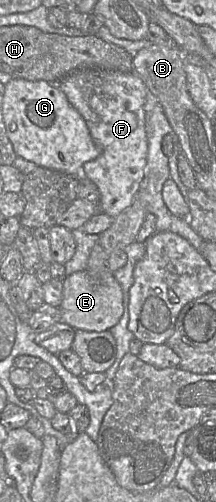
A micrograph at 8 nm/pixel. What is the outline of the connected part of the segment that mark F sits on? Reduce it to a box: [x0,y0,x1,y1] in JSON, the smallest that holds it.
[57,68,148,218]

